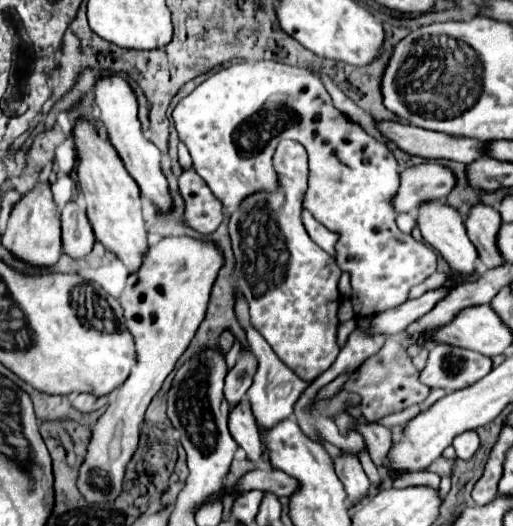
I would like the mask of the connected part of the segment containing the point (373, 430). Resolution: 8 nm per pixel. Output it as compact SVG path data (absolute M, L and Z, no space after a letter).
M359 424L357 430L363 436L373 462L381 468L381 464L383 464L387 452L389 452L389 448L391 448L391 442L393 442L391 430L385 428L385 426L381 426L381 424Z

